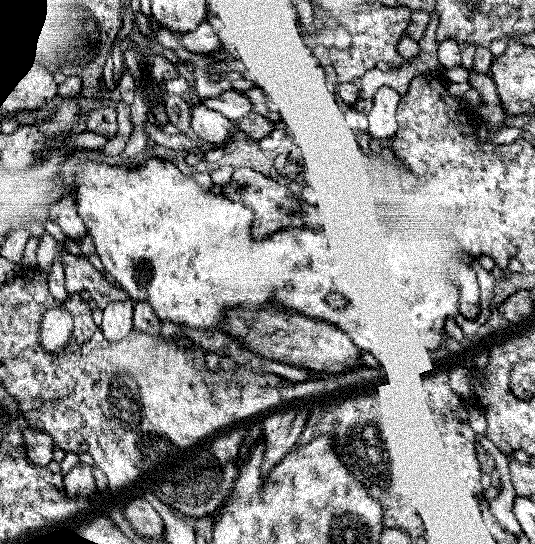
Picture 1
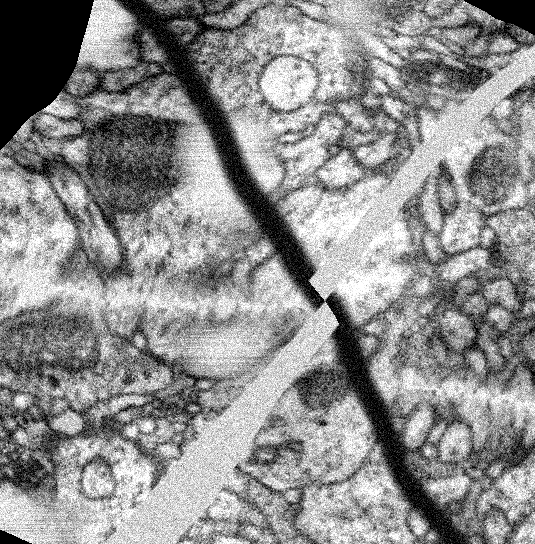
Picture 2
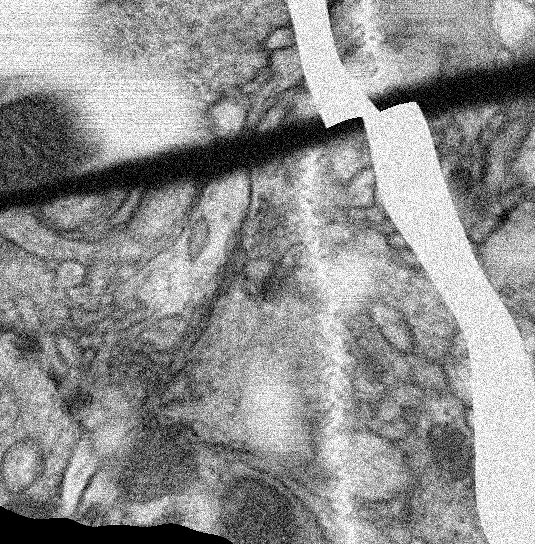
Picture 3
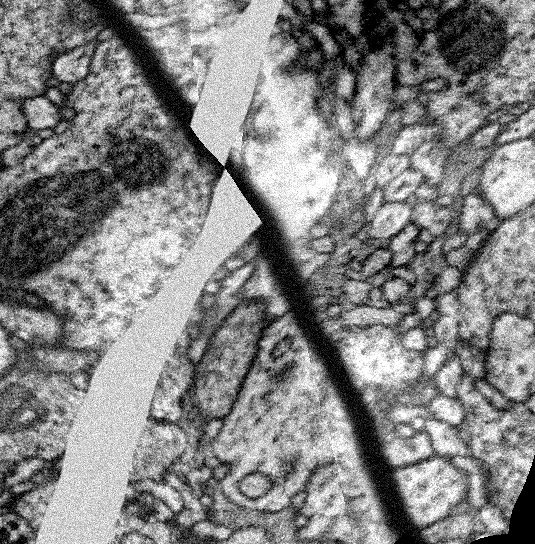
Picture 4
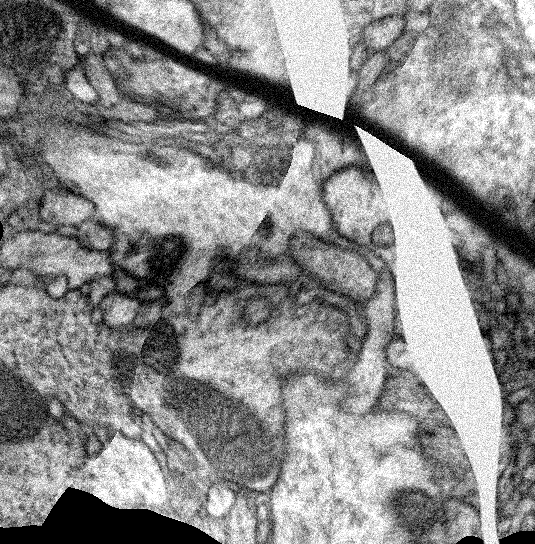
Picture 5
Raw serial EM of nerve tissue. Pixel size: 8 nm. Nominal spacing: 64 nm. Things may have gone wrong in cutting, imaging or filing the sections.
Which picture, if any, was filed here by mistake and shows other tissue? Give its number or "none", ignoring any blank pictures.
none

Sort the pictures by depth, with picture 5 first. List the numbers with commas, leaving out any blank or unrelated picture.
5, 3, 1, 4, 2

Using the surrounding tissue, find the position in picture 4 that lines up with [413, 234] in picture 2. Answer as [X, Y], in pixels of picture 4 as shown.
[323, 138]

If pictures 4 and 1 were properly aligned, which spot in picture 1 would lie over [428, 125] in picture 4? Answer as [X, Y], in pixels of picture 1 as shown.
[135, 84]

